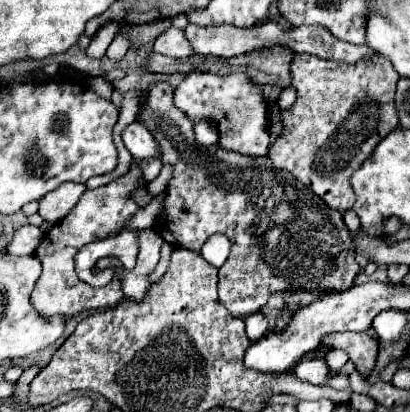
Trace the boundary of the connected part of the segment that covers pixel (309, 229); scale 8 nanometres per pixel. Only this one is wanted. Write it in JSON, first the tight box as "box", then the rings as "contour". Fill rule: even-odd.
{"box":[139,82,359,300],"contour":[[[159,82],[155,84],[153,88],[149,88],[149,94],[141,106],[141,112],[139,112],[139,122],[143,122],[149,132],[153,134],[157,146],[159,146],[159,154],[161,154],[161,162],[163,164],[171,164],[173,166],[173,178],[169,180],[167,188],[165,188],[165,200],[163,200],[163,210],[165,214],[157,216],[153,228],[159,236],[163,236],[165,242],[169,242],[171,246],[181,246],[181,248],[189,248],[189,250],[197,250],[199,252],[205,243],[205,240],[213,234],[225,234],[229,240],[231,240],[231,254],[229,254],[229,260],[223,264],[223,268],[219,270],[221,272],[221,282],[219,282],[219,298],[243,298],[243,300],[269,300],[271,294],[275,292],[295,292],[295,290],[311,290],[313,294],[321,296],[325,292],[343,292],[347,288],[353,286],[355,282],[355,276],[359,274],[359,264],[355,262],[355,252],[353,252],[353,238],[351,238],[351,232],[347,230],[345,222],[343,222],[343,216],[339,210],[331,210],[315,192],[311,192],[307,186],[303,186],[299,180],[293,178],[291,172],[285,172],[285,170],[279,170],[275,166],[271,166],[271,160],[267,156],[263,158],[247,158],[245,154],[235,154],[235,152],[229,152],[229,150],[223,150],[219,144],[213,144],[209,148],[203,148],[195,142],[195,132],[193,132],[193,122],[187,118],[187,114],[183,114],[183,110],[179,110],[175,104],[173,104],[173,86],[167,84],[167,82]]]}

